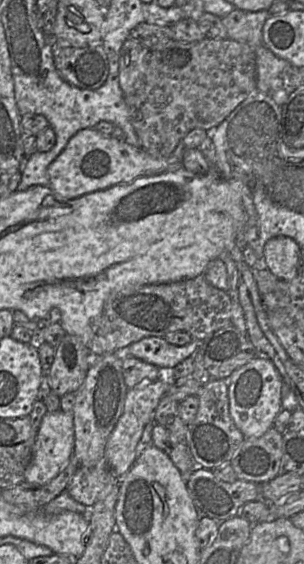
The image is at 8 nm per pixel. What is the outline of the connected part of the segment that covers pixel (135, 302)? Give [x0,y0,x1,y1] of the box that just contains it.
[90,274,232,355]

